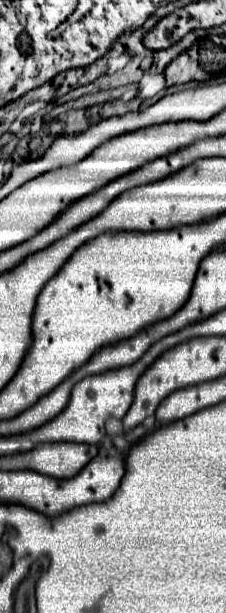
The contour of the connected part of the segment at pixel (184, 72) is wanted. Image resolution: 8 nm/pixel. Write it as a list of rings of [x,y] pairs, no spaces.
[[[196,45],[190,47],[188,51],[180,53],[176,59],[172,59],[164,69],[164,77],[166,77],[166,87],[178,85],[178,83],[188,83],[188,81],[208,79],[208,73],[198,63]]]

